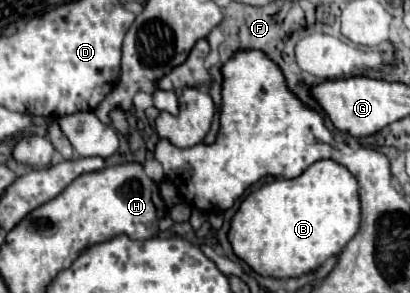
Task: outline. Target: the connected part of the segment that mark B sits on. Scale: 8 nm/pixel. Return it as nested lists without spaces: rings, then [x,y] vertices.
[[[331,159],[317,161],[309,165],[295,179],[277,179],[263,185],[259,191],[249,193],[239,211],[235,213],[229,229],[229,241],[237,257],[241,257],[255,273],[265,277],[301,277],[309,271],[321,267],[329,257],[339,255],[351,237],[359,231],[361,211],[359,211],[359,193],[357,179],[339,163]]]

